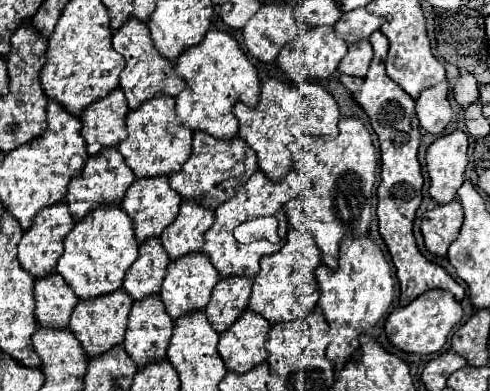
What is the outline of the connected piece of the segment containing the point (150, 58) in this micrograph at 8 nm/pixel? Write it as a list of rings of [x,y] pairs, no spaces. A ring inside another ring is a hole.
[[[127,19],[123,23],[123,27],[119,27],[113,33],[113,47],[117,53],[121,53],[125,57],[125,69],[121,71],[121,81],[119,87],[123,89],[129,109],[139,107],[143,101],[151,99],[153,95],[161,95],[167,93],[171,97],[179,95],[179,91],[185,87],[185,79],[181,79],[175,73],[175,67],[169,59],[165,59],[153,45],[151,37],[149,37],[149,29],[147,23],[139,21],[139,19]]]

